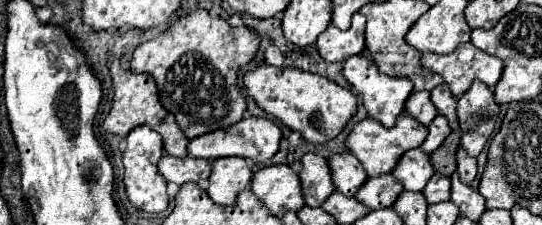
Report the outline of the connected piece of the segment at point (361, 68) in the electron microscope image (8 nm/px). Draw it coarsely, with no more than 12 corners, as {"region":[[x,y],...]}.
{"region":[[365,56],[343,74],[369,116],[387,128],[405,110],[413,82],[381,74]]}

